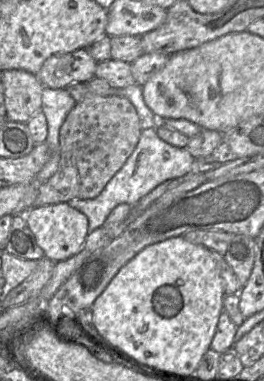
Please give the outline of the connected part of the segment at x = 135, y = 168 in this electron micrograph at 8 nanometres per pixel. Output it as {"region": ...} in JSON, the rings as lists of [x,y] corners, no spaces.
{"region":[[[156,127],[144,129],[131,156],[96,198],[72,199],[68,204],[87,216],[89,231],[94,231],[105,224],[108,215],[119,204],[133,206],[158,185],[192,172],[194,160],[187,148],[179,148],[162,140]]]}

